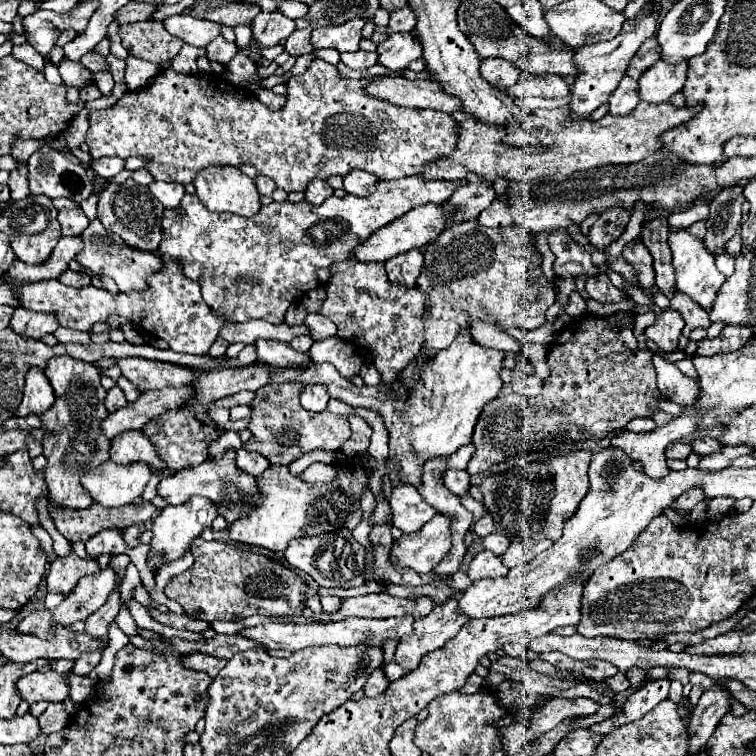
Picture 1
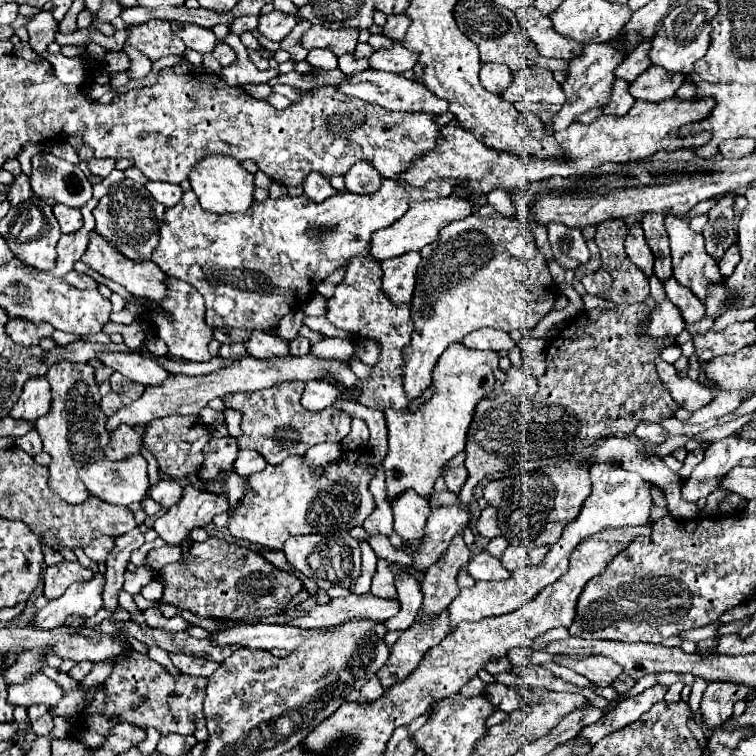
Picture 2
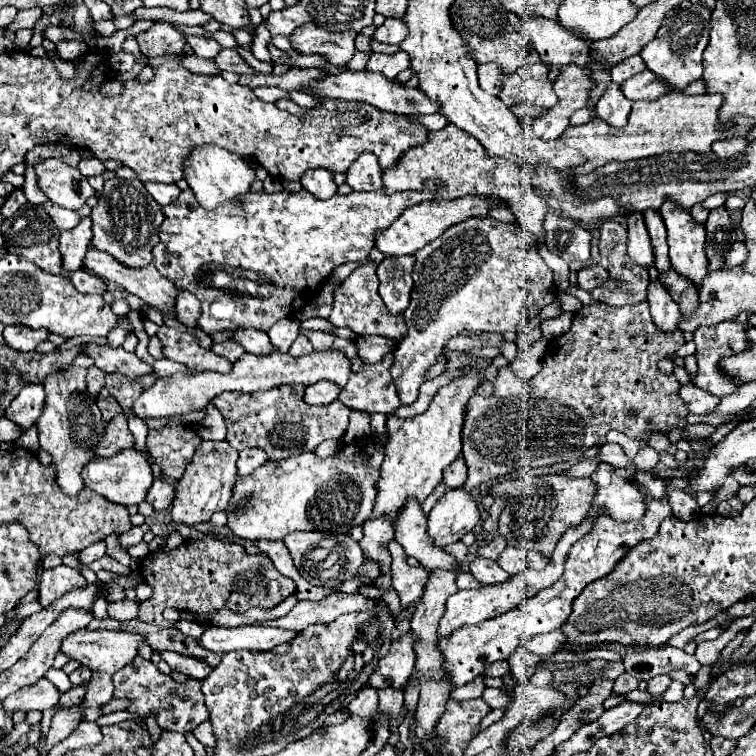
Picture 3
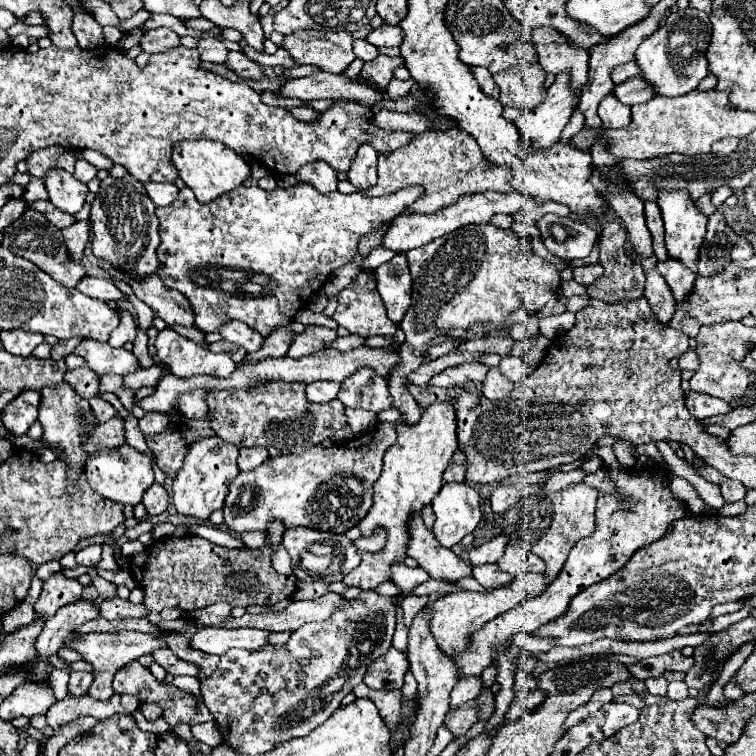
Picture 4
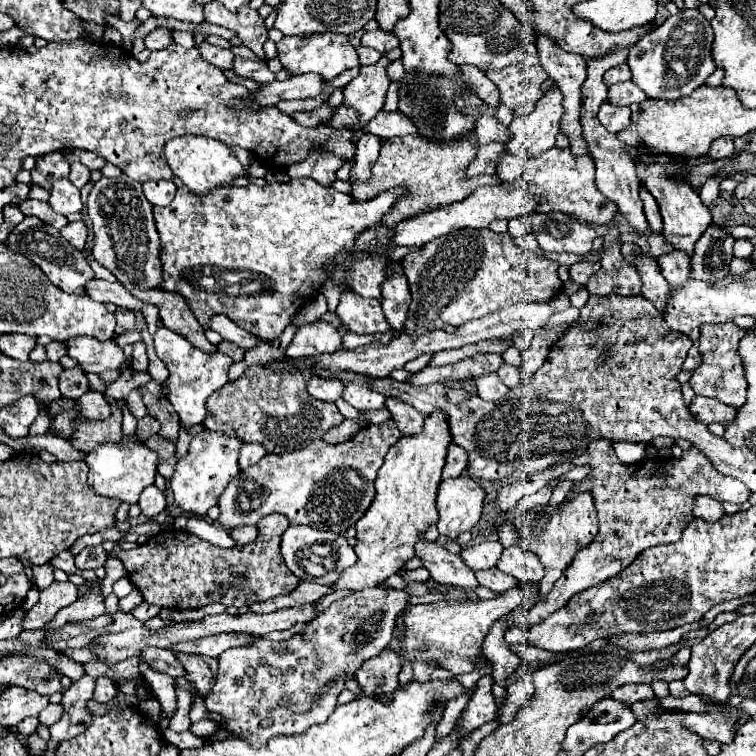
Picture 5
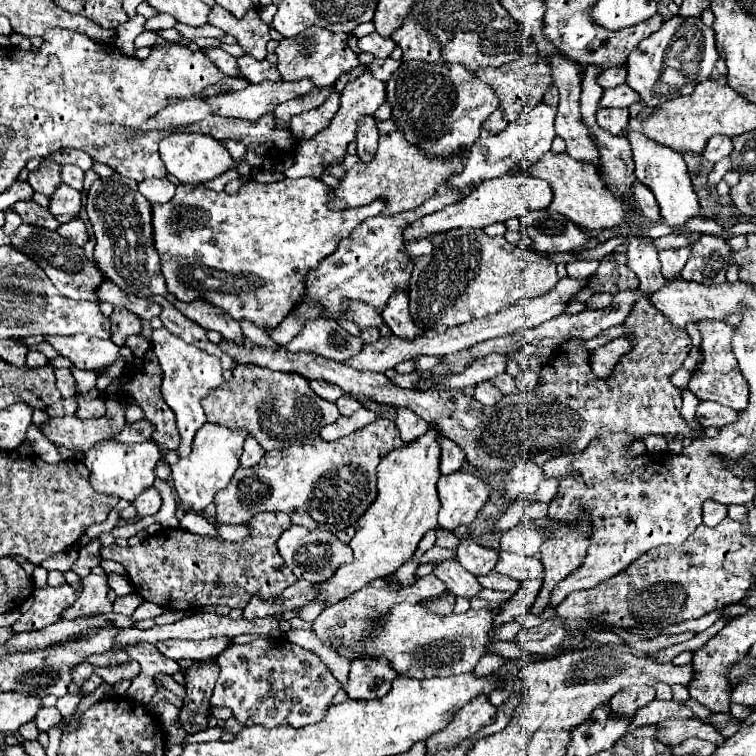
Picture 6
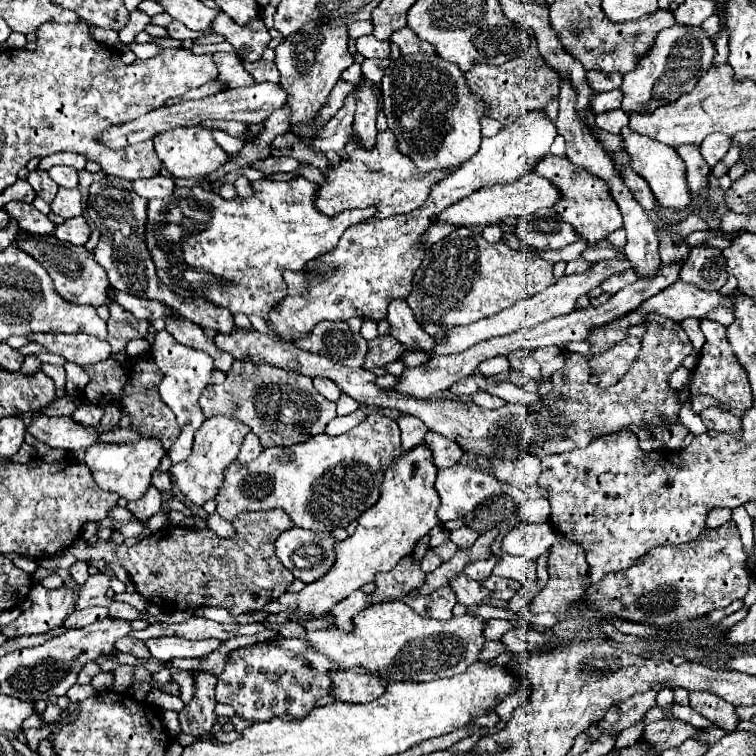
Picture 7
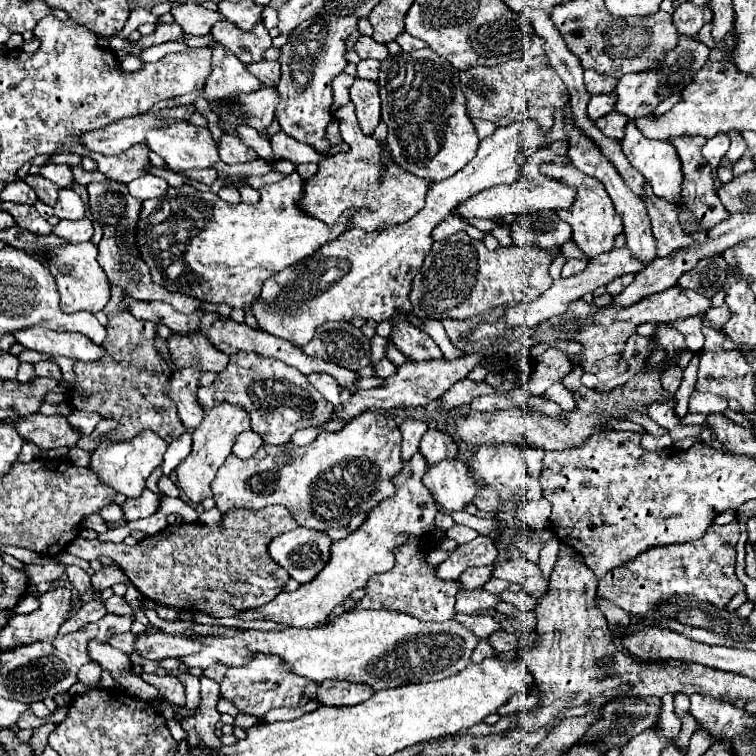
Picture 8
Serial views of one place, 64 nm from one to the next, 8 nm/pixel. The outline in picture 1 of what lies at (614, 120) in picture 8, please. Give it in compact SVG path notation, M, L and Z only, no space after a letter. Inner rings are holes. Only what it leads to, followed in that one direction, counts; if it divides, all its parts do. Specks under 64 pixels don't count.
M624 76L618 84L618 88L612 92L612 98L608 100L608 114L618 114L624 116L632 112L638 104L638 94L636 94L636 80Z

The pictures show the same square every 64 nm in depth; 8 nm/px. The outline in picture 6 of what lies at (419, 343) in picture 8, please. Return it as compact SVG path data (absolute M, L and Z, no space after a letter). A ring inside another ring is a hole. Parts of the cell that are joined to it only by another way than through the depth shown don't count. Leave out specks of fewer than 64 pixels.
M392 294L388 300L388 306L382 314L384 322L390 326L392 334L398 338L418 338L422 336L422 330L414 324L410 310L408 310L408 294Z

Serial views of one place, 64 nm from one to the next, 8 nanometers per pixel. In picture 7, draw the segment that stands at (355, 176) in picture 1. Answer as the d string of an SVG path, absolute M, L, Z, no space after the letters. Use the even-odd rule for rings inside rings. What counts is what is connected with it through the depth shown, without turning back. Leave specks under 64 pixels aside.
M362 86L354 90L354 98L356 98L356 114L354 114L354 130L356 134L360 134L360 144L364 148L372 146L372 142L376 142L376 116L378 116L378 100L376 100L376 92L370 86Z

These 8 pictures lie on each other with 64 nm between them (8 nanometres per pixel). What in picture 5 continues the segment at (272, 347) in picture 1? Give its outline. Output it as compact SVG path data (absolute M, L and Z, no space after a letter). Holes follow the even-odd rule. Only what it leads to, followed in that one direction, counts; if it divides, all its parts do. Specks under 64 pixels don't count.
M224 314L212 316L208 328L216 330L218 334L222 334L224 340L234 342L234 344L238 344L238 346L242 346L242 348L252 348L252 346L256 346L256 344L260 342L254 334L250 334L250 332L246 332L244 328L236 326L230 318L224 318Z

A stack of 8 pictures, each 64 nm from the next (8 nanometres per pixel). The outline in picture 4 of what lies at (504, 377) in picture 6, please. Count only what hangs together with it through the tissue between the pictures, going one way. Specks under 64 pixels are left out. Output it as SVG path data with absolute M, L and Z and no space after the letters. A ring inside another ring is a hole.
M506 356L506 358L502 358L502 374L506 374L506 378L510 382L520 382L524 376L530 374L530 368L526 366L526 362L522 358Z

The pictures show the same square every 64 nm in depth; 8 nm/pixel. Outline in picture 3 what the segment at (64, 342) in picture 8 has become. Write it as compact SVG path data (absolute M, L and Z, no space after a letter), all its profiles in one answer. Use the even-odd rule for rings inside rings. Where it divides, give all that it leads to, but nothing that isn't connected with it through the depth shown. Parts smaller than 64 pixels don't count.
M90 342L82 348L82 354L88 354L94 360L94 366L104 372L120 372L128 378L144 376L150 372L148 364L144 364L134 352L126 352L124 348L110 348Z

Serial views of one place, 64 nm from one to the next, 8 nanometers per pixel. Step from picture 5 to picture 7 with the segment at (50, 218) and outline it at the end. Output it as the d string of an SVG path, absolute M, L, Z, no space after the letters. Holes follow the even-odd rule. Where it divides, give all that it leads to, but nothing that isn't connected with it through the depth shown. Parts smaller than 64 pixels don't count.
M8 202L4 210L18 222L18 226L30 234L54 234L54 224L46 214L38 212L32 204L26 202Z

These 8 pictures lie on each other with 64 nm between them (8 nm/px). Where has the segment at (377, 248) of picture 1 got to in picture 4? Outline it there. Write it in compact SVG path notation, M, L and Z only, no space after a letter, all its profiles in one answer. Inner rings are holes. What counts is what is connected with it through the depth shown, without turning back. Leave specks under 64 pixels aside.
M478 192L460 198L456 204L436 212L436 214L400 214L392 220L390 230L382 238L382 246L396 250L396 252L406 252L412 248L420 248L444 234L450 234L466 224L488 224L494 214L516 214L518 210L524 208L526 196L520 192L510 192L510 194L500 194L500 192Z

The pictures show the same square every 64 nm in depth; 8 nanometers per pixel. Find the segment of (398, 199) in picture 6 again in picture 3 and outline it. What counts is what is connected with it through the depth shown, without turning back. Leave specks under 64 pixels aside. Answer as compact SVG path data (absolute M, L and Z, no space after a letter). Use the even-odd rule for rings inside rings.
M446 124L438 132L430 132L428 140L420 146L408 148L392 168L382 170L382 188L384 192L398 192L398 190L412 190L422 188L424 180L436 180L438 194L436 202L454 200L466 194L472 196L498 196L512 204L512 214L515 221L520 222L522 228L532 232L538 240L544 242L544 216L548 214L548 206L543 199L537 197L531 186L531 174L535 171L532 166L526 166L526 180L520 178L520 168L504 158L490 158L486 150L480 146L476 138L468 132L458 130L452 124Z

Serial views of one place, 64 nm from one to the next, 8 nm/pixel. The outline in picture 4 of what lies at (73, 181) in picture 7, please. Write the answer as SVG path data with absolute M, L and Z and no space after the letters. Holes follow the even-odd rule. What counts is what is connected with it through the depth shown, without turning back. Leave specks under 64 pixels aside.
M78 160L78 162L76 162L76 170L74 170L74 178L86 184L86 182L90 182L90 180L96 176L96 172L98 172L98 170L96 170L92 164L88 164L86 160Z

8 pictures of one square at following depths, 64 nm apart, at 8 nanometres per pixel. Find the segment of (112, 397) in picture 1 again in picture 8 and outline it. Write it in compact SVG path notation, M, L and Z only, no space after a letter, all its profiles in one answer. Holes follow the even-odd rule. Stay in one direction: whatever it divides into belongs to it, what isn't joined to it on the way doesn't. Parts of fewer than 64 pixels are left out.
M74 410L70 416L68 416L68 424L84 438L84 436L90 436L92 430L96 428L96 424L100 422L102 418L98 414L92 414L92 412L82 412L82 410Z

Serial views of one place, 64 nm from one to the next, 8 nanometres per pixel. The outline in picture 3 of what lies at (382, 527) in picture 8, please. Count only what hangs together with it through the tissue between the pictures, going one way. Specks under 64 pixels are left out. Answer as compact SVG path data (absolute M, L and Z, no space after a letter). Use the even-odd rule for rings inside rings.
M468 374L464 378L452 380L446 388L440 388L434 400L430 402L426 414L414 418L388 418L390 442L386 444L386 458L382 462L382 474L376 484L378 496L374 510L368 520L388 516L390 522L396 522L400 508L408 498L424 502L434 488L442 482L442 472L460 456L460 426L464 424L464 402L476 394L478 384L482 382L480 374ZM364 558L364 564L356 572L356 576L360 576L366 586L372 586L380 574L382 574L380 564L374 562L374 560L370 560L370 558Z

